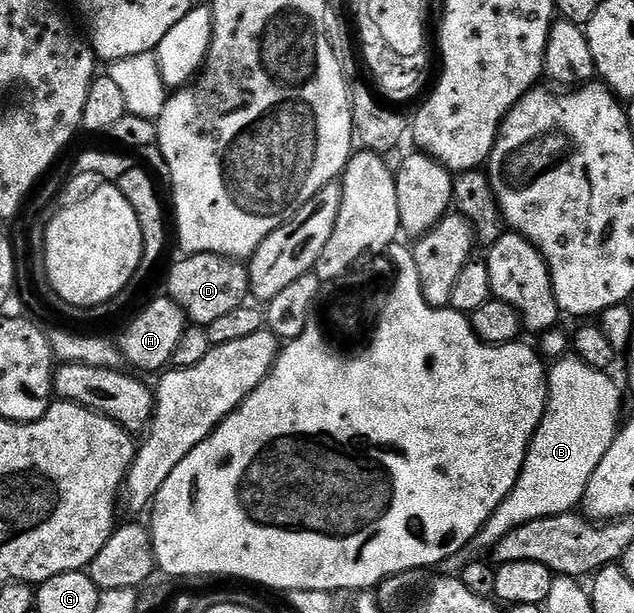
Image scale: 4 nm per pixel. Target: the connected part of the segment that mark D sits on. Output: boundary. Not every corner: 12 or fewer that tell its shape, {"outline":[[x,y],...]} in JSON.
{"outline":[[218,254],[180,256],[166,294],[207,328],[245,305],[248,271]]}

